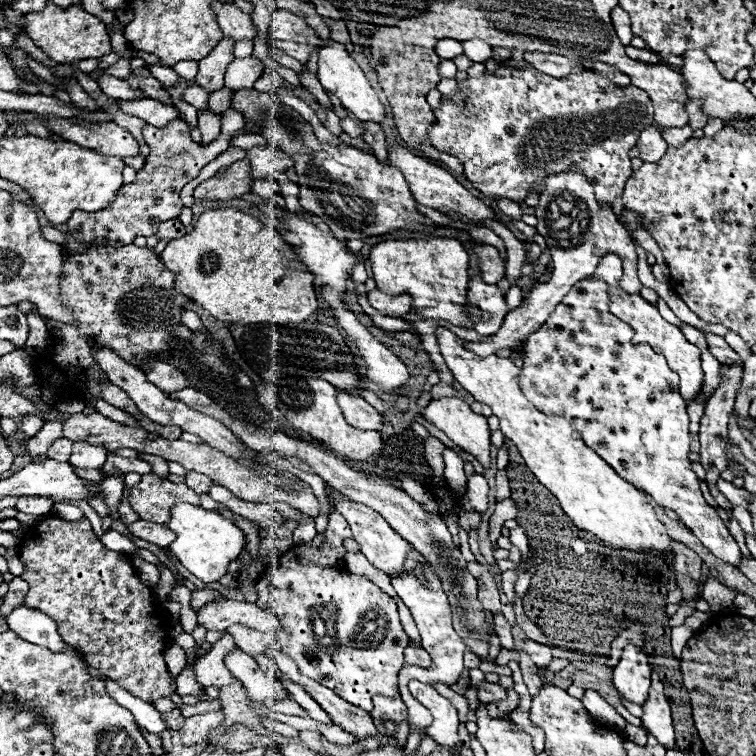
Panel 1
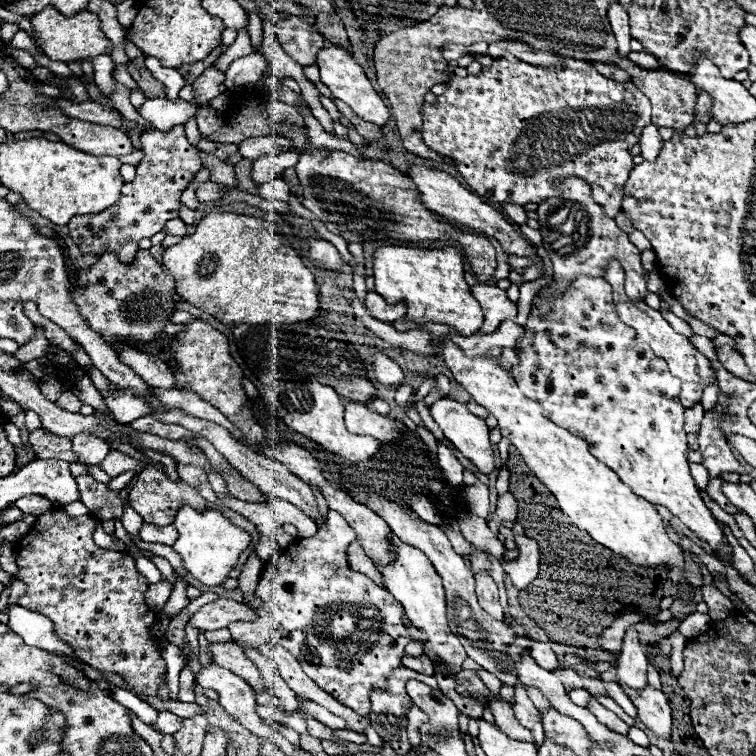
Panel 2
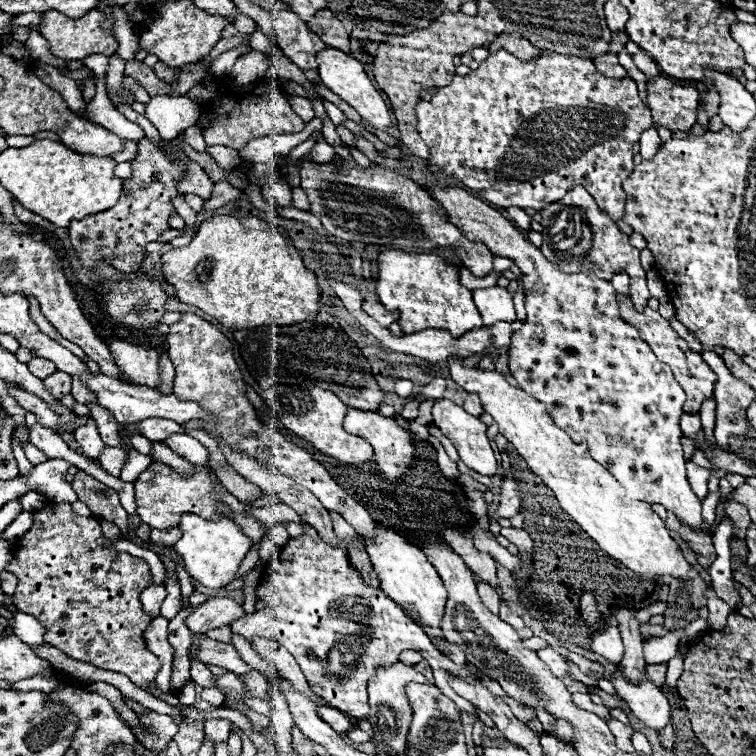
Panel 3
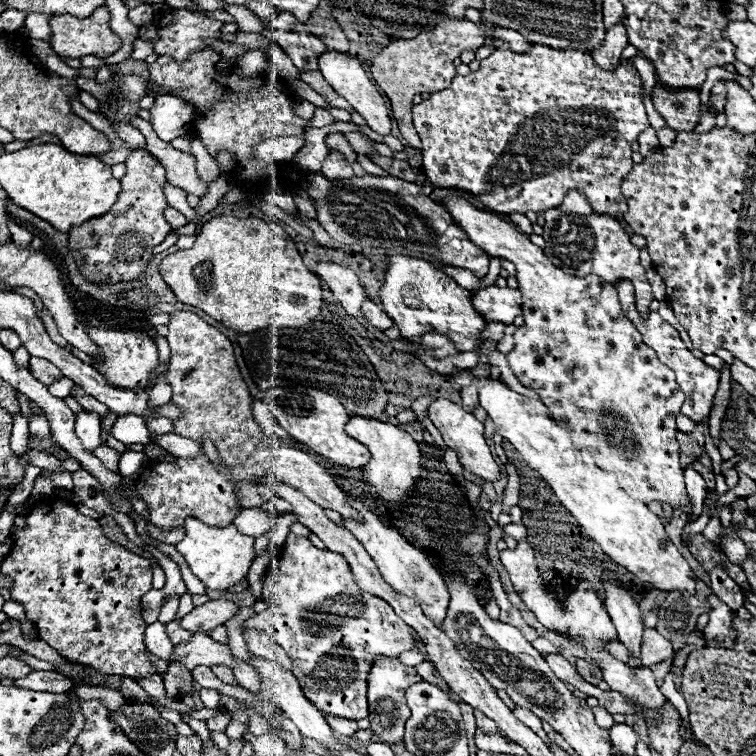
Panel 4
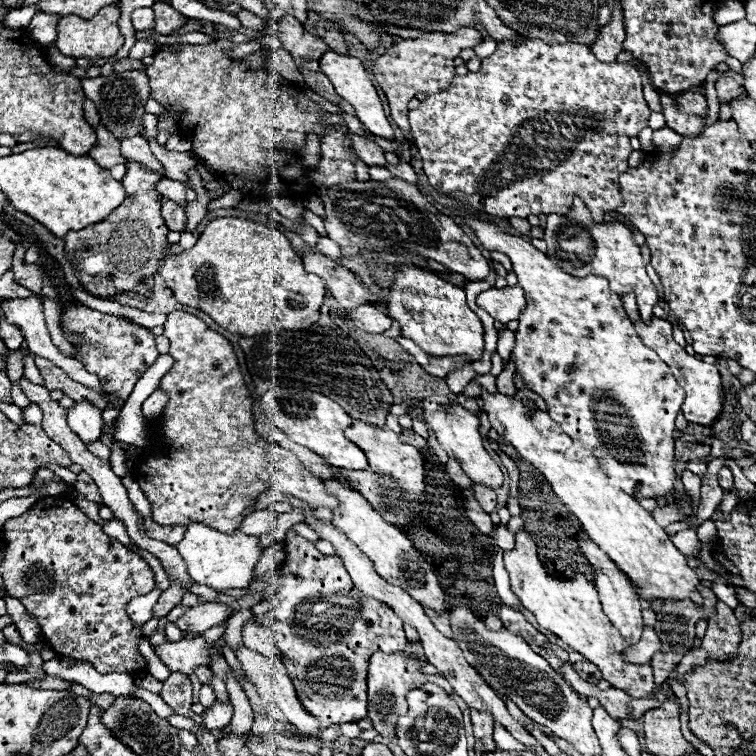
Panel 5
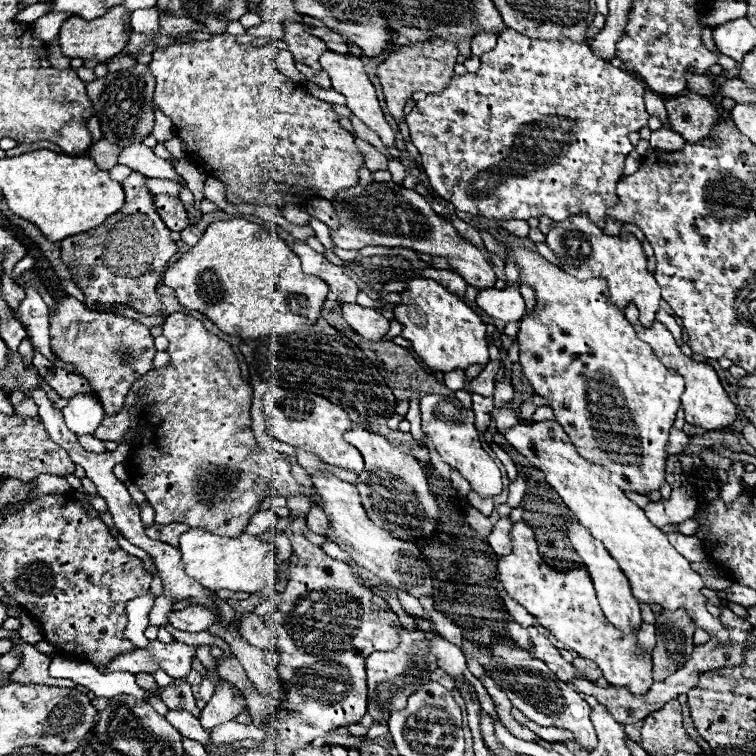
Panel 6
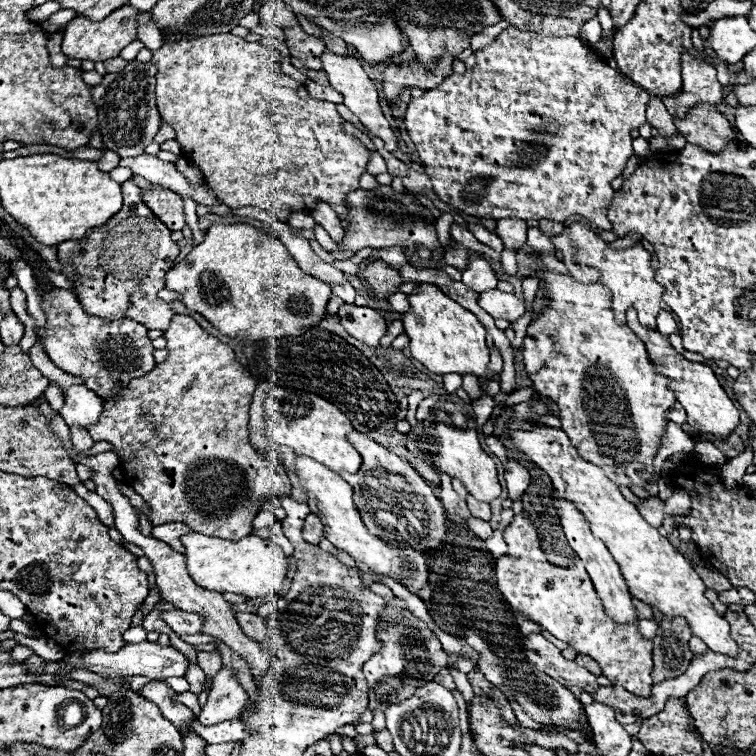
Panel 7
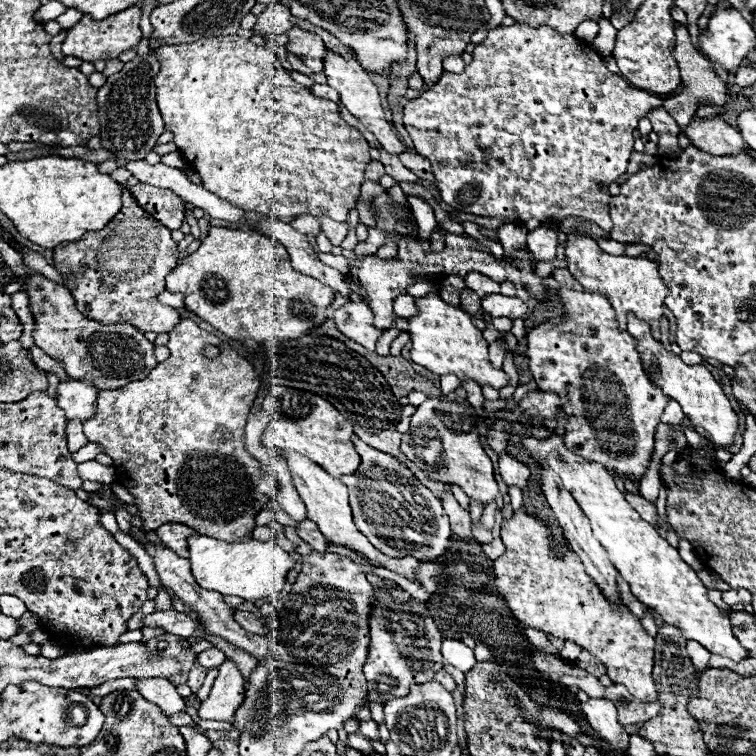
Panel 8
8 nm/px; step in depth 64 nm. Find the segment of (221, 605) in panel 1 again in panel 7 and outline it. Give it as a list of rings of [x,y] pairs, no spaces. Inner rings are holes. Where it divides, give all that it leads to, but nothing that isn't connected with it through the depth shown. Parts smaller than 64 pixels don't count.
[[[172,610],[172,612],[162,612],[160,618],[176,634],[198,634],[198,632],[202,632],[202,616],[200,614],[184,612],[184,610]]]

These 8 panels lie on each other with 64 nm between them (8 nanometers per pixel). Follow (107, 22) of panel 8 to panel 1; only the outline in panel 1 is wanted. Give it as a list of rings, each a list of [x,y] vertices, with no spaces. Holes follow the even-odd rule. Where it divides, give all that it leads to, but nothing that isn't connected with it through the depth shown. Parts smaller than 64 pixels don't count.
[[[48,4],[42,12],[30,12],[24,16],[26,28],[24,32],[34,40],[42,52],[60,64],[72,64],[76,60],[86,60],[86,58],[100,58],[104,54],[112,52],[110,38],[106,32],[106,26],[80,6],[72,6],[68,10],[58,8],[56,4]]]

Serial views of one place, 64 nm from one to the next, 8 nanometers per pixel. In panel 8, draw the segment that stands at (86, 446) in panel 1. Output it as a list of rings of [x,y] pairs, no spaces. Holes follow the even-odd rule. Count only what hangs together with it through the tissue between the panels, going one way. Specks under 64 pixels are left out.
[[[68,378],[68,380],[60,380],[56,392],[58,392],[58,406],[66,412],[68,420],[92,418],[94,400],[98,392],[96,388],[92,388],[80,378]]]

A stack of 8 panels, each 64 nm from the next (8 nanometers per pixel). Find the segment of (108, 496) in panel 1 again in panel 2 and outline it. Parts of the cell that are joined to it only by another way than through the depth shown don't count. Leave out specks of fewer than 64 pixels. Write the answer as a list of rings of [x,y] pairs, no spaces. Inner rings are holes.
[[[128,470],[128,472],[124,472],[124,474],[120,474],[120,476],[116,476],[108,486],[110,486],[110,490],[116,490],[116,492],[120,492],[134,476],[136,476],[138,472],[134,472],[134,470]]]

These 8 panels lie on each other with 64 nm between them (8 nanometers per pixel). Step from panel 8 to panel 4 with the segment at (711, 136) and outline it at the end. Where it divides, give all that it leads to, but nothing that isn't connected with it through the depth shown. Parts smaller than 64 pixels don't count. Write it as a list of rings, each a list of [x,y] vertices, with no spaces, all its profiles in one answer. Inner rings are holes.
[[[656,84],[652,102],[666,120],[666,126],[676,132],[694,132],[700,122],[702,102],[696,90],[668,90]]]

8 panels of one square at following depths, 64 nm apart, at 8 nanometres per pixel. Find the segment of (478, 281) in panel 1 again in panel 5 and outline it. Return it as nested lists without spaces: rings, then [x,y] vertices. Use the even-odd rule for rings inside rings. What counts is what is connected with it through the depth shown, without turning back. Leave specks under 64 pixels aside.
[[[506,286],[502,290],[498,290],[498,288],[484,290],[476,298],[476,302],[496,322],[502,322],[502,324],[508,324],[510,320],[518,320],[526,306],[524,290],[520,290],[520,286]]]

